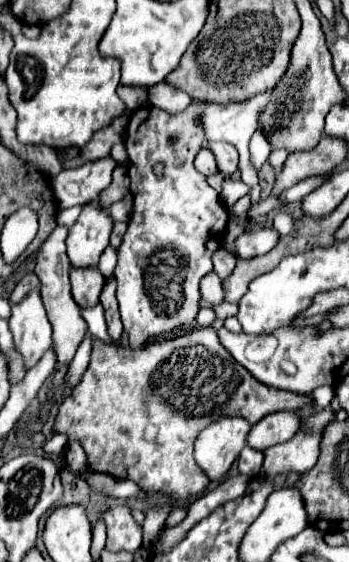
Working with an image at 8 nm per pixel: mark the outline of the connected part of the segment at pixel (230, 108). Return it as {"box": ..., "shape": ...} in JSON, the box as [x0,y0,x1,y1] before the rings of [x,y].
{"box":[203,89,273,201],"shape":[[[267,89],[259,95],[253,95],[251,99],[239,101],[239,103],[211,103],[203,111],[203,129],[207,135],[207,141],[227,141],[237,147],[240,153],[238,168],[241,173],[241,179],[251,187],[251,201],[260,200],[261,187],[259,185],[259,172],[251,166],[251,155],[249,155],[249,139],[257,131],[259,125],[259,115],[265,111],[267,103],[271,101],[273,89]]]}

